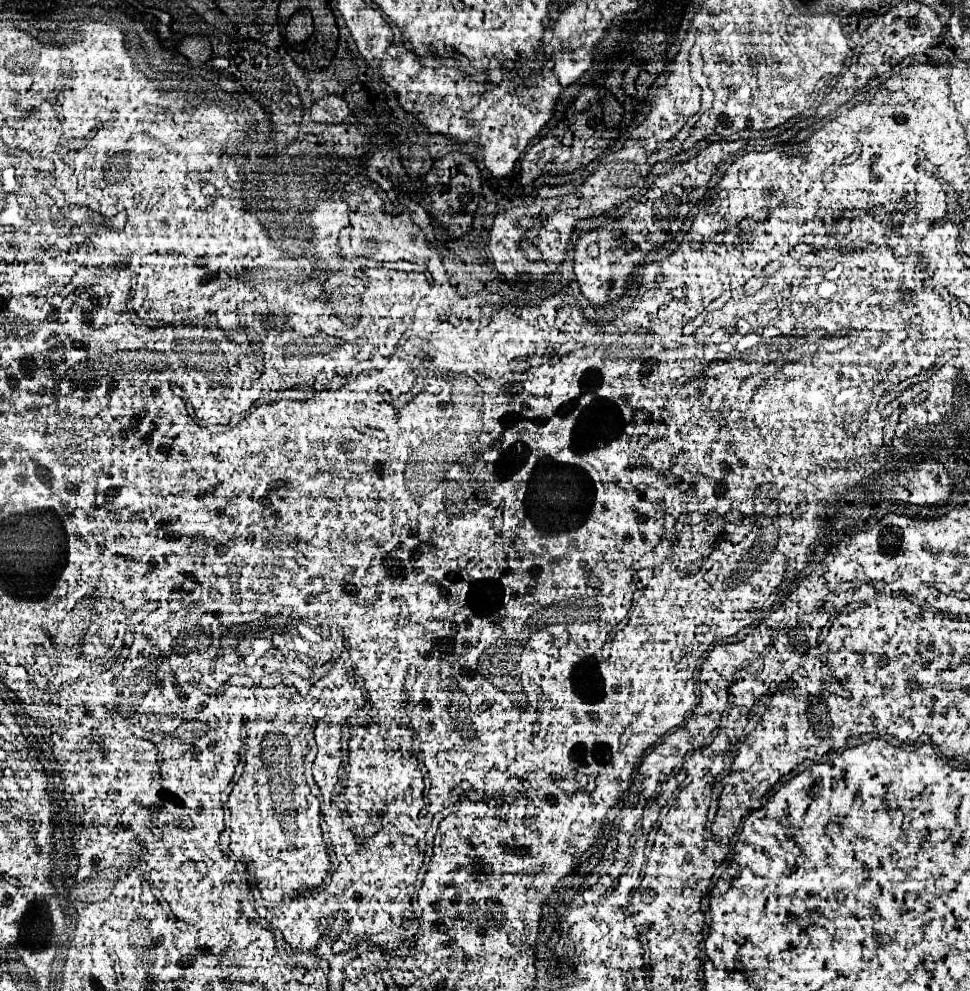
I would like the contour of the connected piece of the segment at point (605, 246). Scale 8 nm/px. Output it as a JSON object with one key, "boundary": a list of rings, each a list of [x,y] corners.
{"boundary":[[[738,140],[710,142],[692,160],[674,164],[670,172],[660,174],[654,180],[654,184],[646,190],[646,194],[638,198],[636,204],[624,216],[606,218],[602,226],[582,232],[572,248],[574,273],[582,294],[594,306],[602,306],[604,302],[610,302],[616,296],[620,296],[630,282],[628,276],[634,274],[634,266],[644,262],[644,254],[654,246],[674,240],[674,234],[682,226],[682,220],[688,216],[690,206],[696,204],[702,198],[704,190],[708,188],[710,176],[716,172],[716,166],[740,148],[742,146],[738,144]]]}

